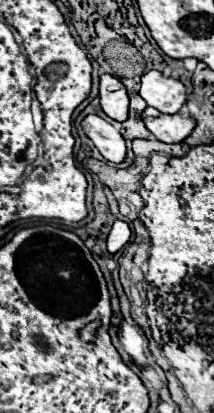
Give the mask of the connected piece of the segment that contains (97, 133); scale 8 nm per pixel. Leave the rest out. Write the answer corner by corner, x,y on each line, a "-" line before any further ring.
87,114
81,122
83,132
91,138
91,142
97,146
97,150
103,154
105,160
119,164
125,160
125,140
123,136
101,116

